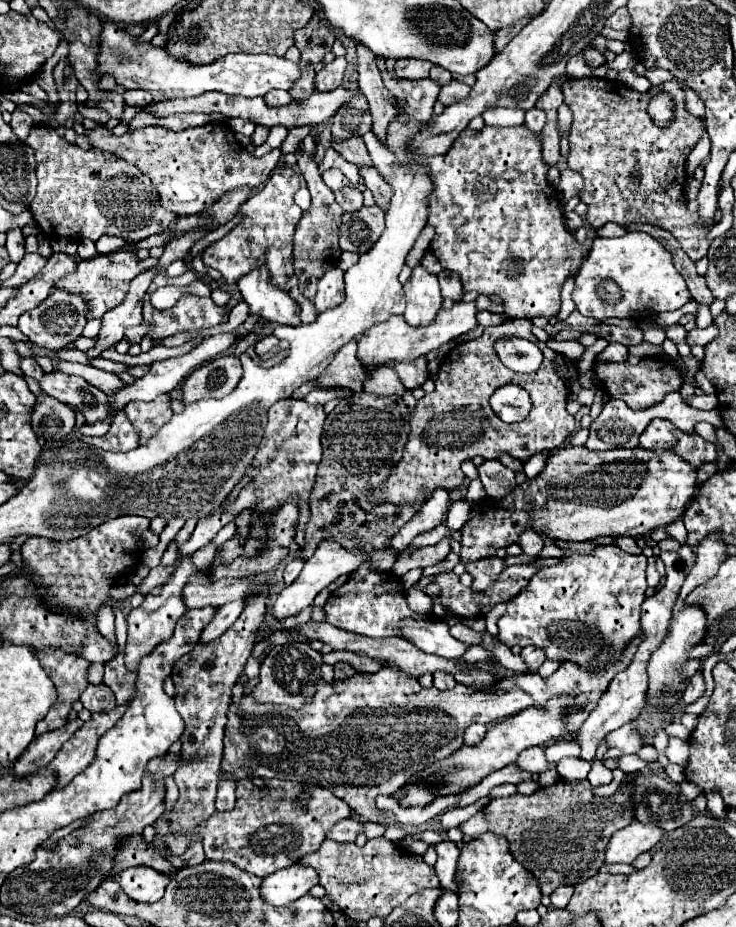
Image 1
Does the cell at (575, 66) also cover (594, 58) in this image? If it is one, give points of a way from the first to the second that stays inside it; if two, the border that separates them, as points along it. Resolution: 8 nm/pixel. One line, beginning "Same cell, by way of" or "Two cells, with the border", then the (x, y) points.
Two cells, with the border (580, 54), (583, 56), (583, 59), (585, 59), (585, 63), (587, 63), (587, 65), (589, 65), (589, 67), (593, 69)

